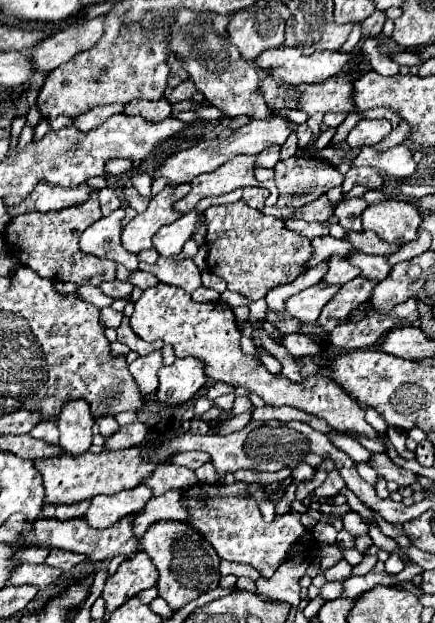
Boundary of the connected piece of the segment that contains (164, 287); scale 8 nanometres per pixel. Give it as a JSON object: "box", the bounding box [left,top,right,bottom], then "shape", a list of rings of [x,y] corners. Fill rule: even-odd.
{"box":[131,283,389,447],"shape":[[[159,283],[155,287],[145,289],[143,297],[135,303],[135,311],[131,315],[131,329],[145,341],[161,339],[163,343],[171,343],[177,357],[201,359],[205,363],[207,377],[235,385],[235,387],[241,385],[247,391],[257,393],[271,407],[283,407],[283,405],[297,407],[315,417],[325,419],[335,431],[341,431],[341,433],[351,431],[355,435],[375,439],[385,447],[389,443],[387,435],[377,433],[365,421],[361,405],[357,405],[351,397],[347,397],[345,391],[335,383],[331,383],[331,379],[325,377],[323,373],[311,375],[305,379],[303,385],[299,385],[287,379],[283,373],[277,373],[277,375],[269,373],[267,367],[255,355],[245,355],[239,345],[241,331],[235,323],[235,315],[231,307],[223,301],[195,303],[191,295],[185,293],[181,287]]]}

